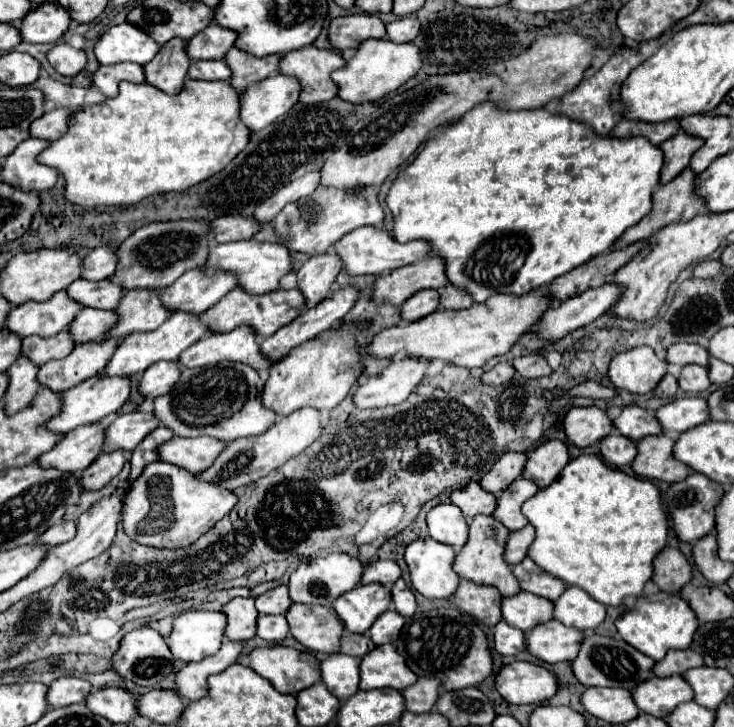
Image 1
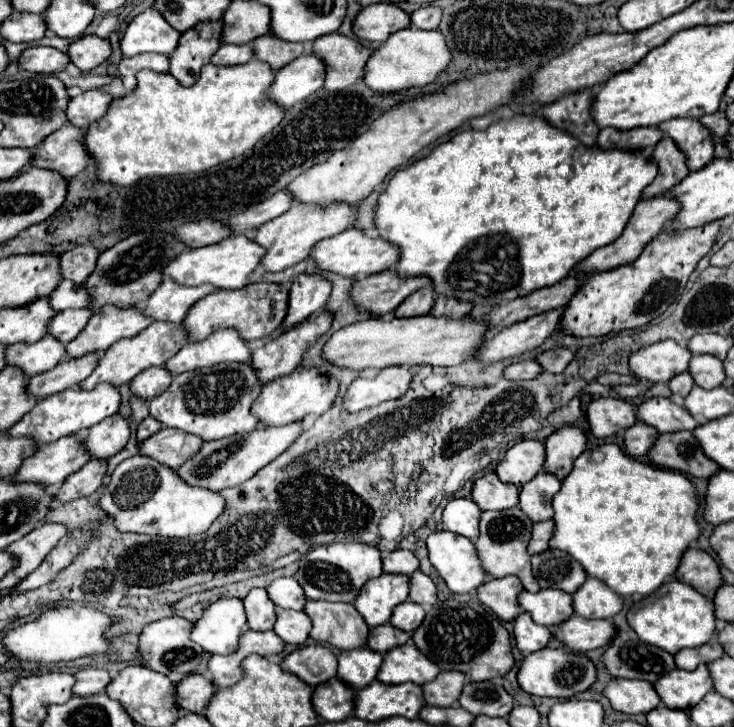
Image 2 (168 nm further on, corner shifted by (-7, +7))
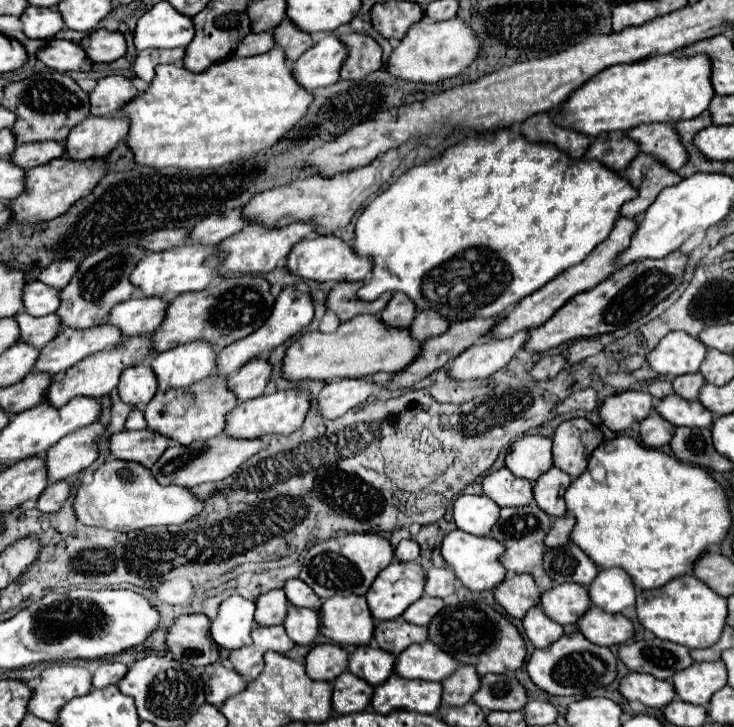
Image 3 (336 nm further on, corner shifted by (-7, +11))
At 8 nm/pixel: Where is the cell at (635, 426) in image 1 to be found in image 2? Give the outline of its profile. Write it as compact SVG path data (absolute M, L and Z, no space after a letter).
M650 398L638 406L636 412L640 422L648 422L648 426L662 432L678 432L678 430L694 430L696 420L682 408L672 404L668 398Z

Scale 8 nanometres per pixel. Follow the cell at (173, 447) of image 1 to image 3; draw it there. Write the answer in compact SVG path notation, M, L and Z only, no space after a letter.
M124 430L108 438L110 454L124 462L138 462L150 468L168 448L168 438L148 430Z

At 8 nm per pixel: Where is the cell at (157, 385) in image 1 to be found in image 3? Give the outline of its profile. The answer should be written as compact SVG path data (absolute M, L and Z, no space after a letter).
M138 364L124 368L124 374L120 374L118 384L118 396L122 402L130 406L146 406L154 394L156 394L156 376L152 374L152 368L148 364Z

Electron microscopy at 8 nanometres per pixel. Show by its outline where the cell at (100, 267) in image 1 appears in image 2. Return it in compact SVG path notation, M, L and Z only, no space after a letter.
M76 246L70 252L64 252L60 256L60 266L62 266L62 276L70 278L76 284L82 284L92 268L96 266L96 260L100 256L100 250L94 246Z

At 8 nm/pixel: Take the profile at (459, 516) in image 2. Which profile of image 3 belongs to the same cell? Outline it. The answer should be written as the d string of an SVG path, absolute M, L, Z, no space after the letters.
M460 496L454 502L454 520L456 526L474 536L488 536L496 520L500 518L500 506L488 496Z

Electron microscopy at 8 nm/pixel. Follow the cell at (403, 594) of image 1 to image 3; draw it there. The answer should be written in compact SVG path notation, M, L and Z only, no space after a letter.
M432 568L432 570L428 570L426 588L424 588L424 592L428 596L446 598L446 596L454 594L454 590L456 590L456 574L452 574L450 568Z

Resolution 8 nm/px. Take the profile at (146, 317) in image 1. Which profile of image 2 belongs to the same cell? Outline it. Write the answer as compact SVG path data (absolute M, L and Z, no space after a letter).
M112 304L104 306L92 316L84 332L68 344L68 356L108 350L120 338L132 338L150 324L152 320L148 320L140 308L112 308Z

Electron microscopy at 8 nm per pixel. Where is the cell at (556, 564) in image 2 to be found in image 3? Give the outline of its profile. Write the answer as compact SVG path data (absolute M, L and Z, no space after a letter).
M576 544L550 548L544 554L544 568L554 584L576 582L588 586L598 574L598 566Z

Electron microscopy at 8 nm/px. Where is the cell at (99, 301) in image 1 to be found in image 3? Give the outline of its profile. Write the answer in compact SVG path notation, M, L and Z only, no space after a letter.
M34 280L30 284L24 286L24 296L22 296L22 302L24 302L24 310L26 314L30 316L48 316L48 314L54 314L56 308L60 306L60 292Z

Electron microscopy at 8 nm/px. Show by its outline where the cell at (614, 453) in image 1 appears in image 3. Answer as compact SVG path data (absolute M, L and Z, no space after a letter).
M650 414L646 420L640 422L640 438L648 448L662 448L662 446L670 444L674 430L676 430L676 426L672 426L660 414Z

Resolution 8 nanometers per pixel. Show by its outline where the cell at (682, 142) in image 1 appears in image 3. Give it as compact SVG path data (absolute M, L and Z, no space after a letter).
M638 154L624 170L622 178L628 180L638 190L638 196L626 202L624 208L620 208L620 216L624 218L636 218L644 214L646 208L656 200L656 196L664 188L674 186L682 180L676 172L668 170L648 154Z

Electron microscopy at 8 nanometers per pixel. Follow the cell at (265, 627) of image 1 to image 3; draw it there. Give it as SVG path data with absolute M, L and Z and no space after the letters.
M290 606L288 608L288 616L284 622L284 628L288 632L288 636L296 642L296 644L312 644L314 638L320 632L320 616L318 610L308 610L308 608L298 608L298 606Z

